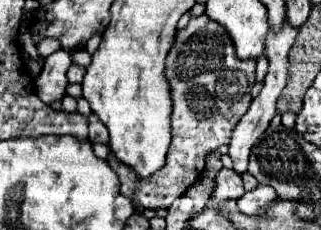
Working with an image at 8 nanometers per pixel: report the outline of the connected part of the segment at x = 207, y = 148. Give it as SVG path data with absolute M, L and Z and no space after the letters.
M195 16L175 34L175 42L167 54L165 78L173 100L171 112L171 144L167 162L149 178L137 176L127 164L121 164L113 152L107 162L117 172L121 194L143 208L167 208L191 184L195 184L205 168L205 156L223 144L229 144L233 128L251 104L251 88L255 84L255 62L241 62L235 56L233 42L223 26L209 16Z

